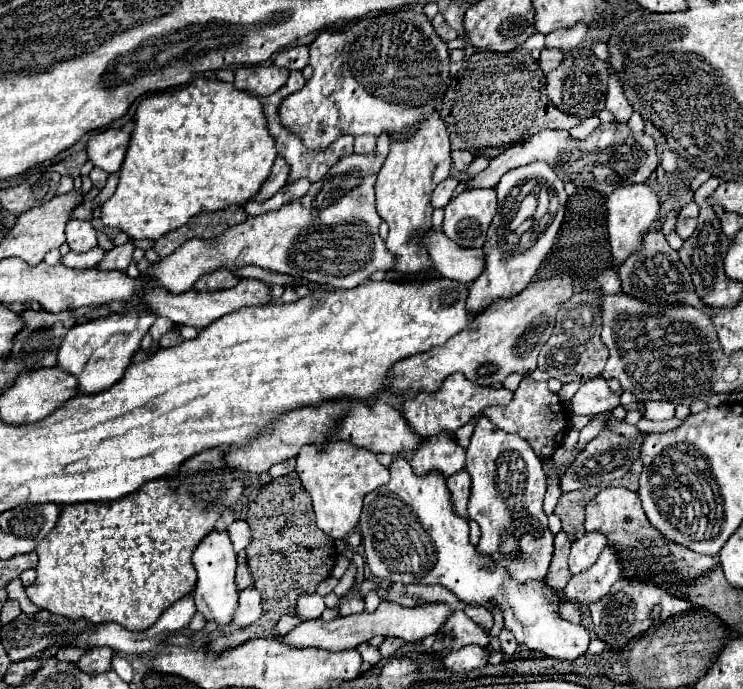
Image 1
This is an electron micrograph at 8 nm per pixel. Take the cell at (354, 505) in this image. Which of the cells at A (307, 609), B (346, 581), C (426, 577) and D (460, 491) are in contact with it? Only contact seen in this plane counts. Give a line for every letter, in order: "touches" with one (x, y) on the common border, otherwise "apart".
A: apart
B: apart
C: touches (369, 492)
D: apart

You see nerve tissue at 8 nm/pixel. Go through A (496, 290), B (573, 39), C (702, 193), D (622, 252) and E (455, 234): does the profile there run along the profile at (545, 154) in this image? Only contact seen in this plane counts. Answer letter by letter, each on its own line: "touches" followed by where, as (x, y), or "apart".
A: touches (532, 163)
B: apart
C: apart
D: touches (625, 184)
E: touches (480, 187)

